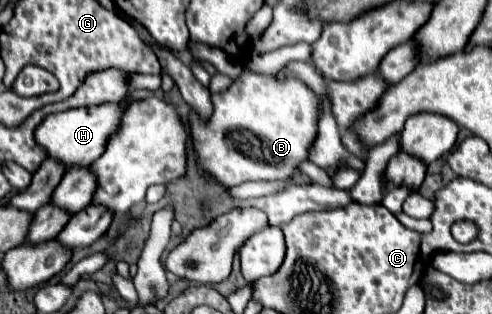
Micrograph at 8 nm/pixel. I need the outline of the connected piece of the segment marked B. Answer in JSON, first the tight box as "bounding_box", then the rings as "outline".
{"bounding_box":[188,70,320,186],"outline":[[[244,70],[244,74],[226,92],[212,94],[212,104],[214,112],[208,120],[202,120],[194,110],[190,110],[188,116],[196,166],[208,178],[222,186],[238,186],[248,180],[284,180],[298,172],[296,164],[306,160],[306,150],[316,138],[316,122],[320,116],[318,98],[300,80],[288,78],[278,82],[276,76],[262,76]]]}

